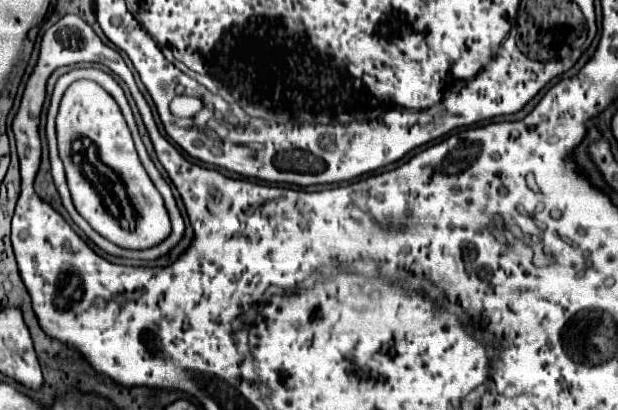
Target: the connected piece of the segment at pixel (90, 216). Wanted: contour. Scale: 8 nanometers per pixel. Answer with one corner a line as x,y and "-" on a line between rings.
79,79
63,93
57,113
57,143
73,205
99,235
119,247
145,249
171,233
163,197
139,161
119,105
95,81

